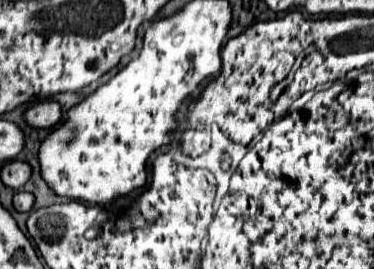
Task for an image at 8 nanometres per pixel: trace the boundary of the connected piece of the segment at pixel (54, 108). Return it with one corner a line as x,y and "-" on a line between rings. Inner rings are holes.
45,99
45,101
39,101
37,105
33,105
27,113
25,113
25,121
33,127
41,127
41,129
51,129
55,125
59,125
63,119
63,113
61,113
61,105
53,99

